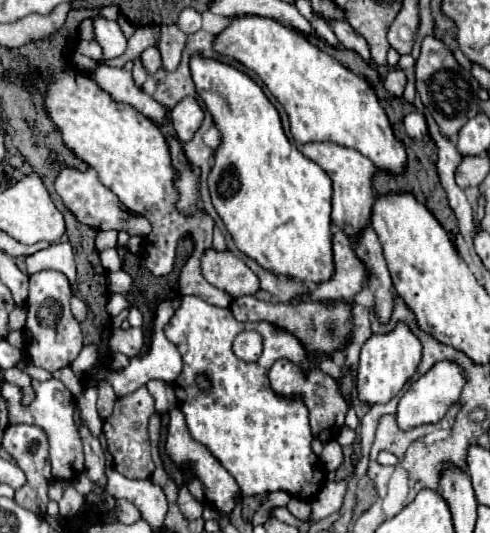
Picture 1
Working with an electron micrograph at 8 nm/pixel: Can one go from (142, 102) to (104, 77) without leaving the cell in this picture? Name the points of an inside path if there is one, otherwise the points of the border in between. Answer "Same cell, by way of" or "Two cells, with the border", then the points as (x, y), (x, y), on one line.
Same cell, by way of (131, 98)

